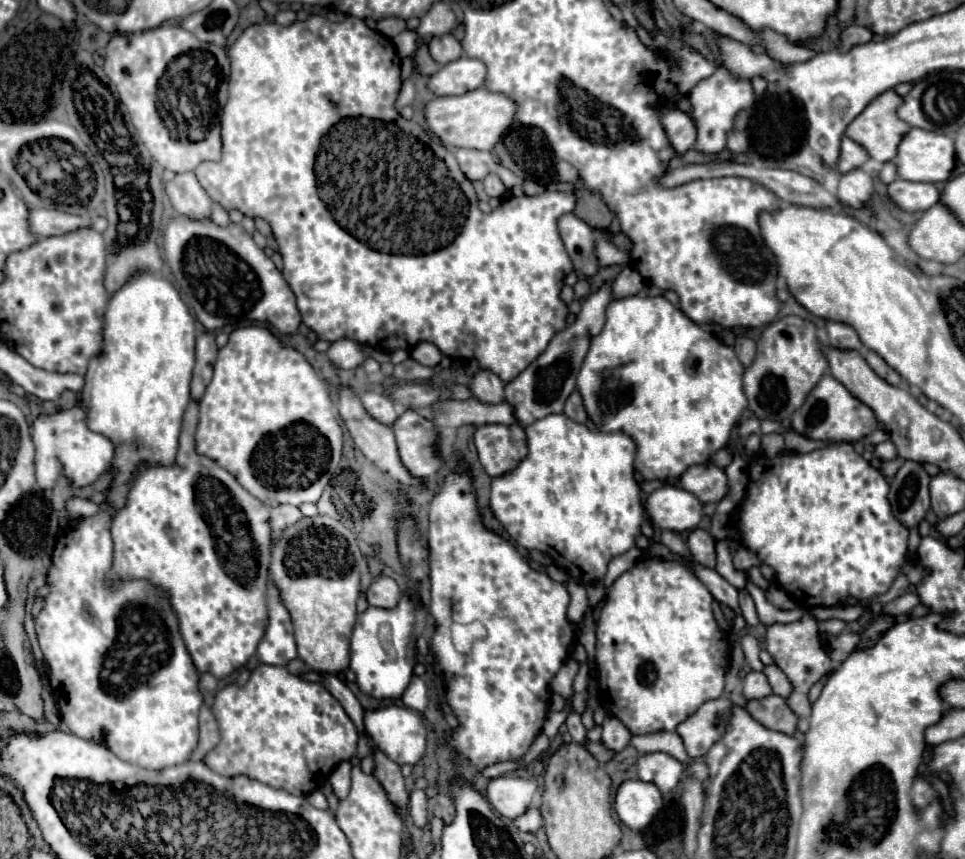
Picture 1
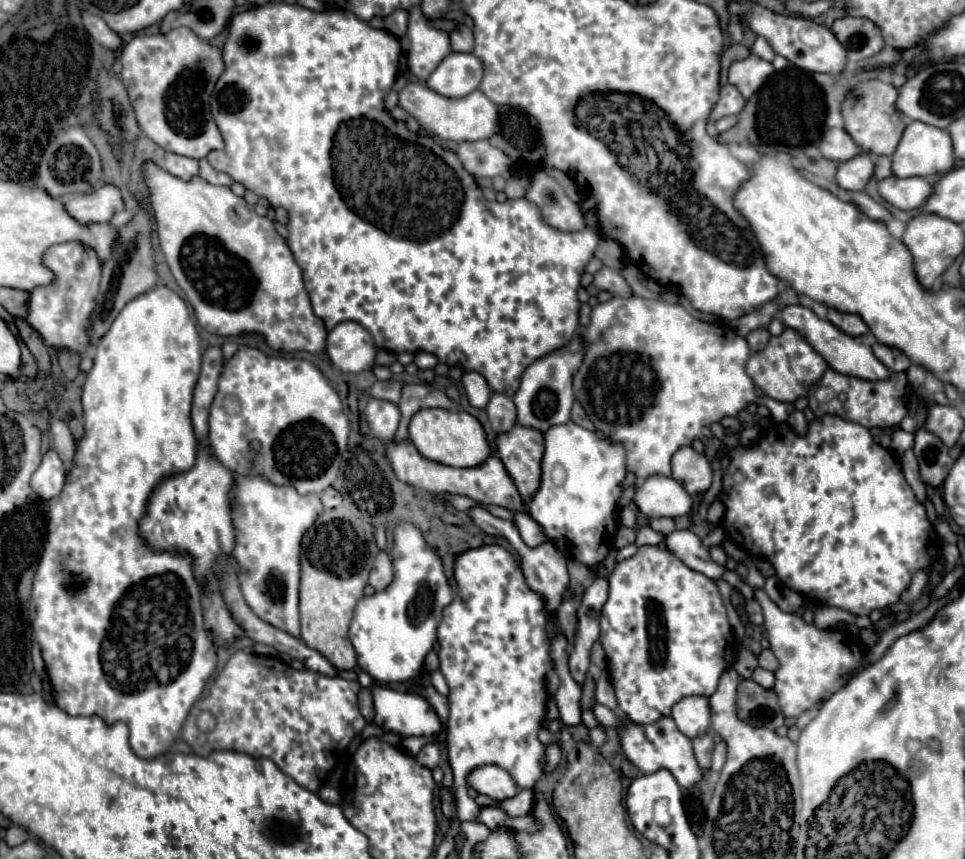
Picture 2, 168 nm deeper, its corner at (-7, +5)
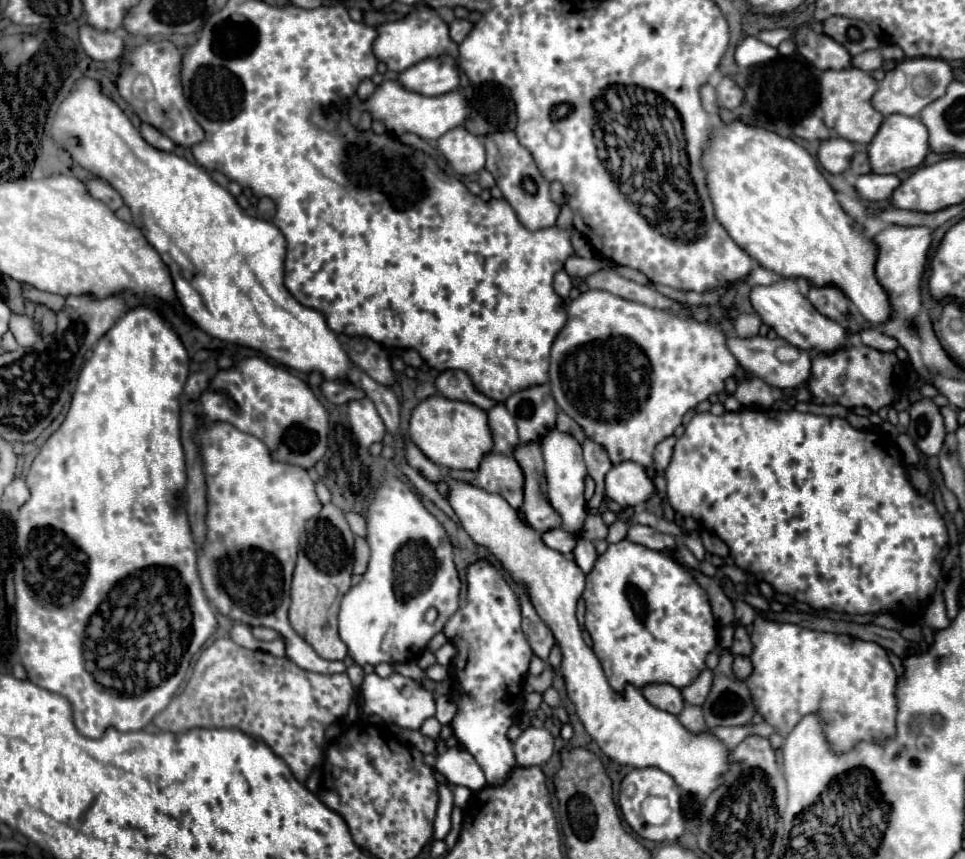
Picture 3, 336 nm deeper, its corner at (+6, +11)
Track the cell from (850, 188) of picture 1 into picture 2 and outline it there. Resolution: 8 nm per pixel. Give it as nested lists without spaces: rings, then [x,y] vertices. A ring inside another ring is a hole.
[[[858,155],[838,165],[836,181],[846,191],[860,191],[866,187],[872,175],[874,175],[874,163],[866,155]]]

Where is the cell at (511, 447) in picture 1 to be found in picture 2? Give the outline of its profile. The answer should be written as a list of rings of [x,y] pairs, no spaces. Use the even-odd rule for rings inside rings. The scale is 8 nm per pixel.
[[[514,425],[510,431],[496,435],[496,451],[518,493],[528,499],[540,483],[540,459],[544,453],[542,433],[532,427]]]

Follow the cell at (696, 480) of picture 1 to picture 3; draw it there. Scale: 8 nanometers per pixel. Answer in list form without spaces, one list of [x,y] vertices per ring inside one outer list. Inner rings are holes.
[[[667,437],[665,441],[661,441],[657,445],[657,449],[653,451],[653,463],[657,467],[657,471],[665,471],[667,465],[669,465],[669,457],[671,457],[671,451],[673,451],[673,445],[675,445],[675,437]]]

